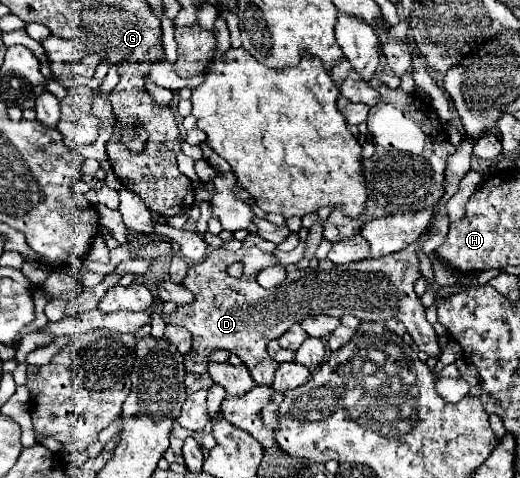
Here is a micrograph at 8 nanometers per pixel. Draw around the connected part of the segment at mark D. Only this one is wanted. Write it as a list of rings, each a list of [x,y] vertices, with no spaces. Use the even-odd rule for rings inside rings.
[[[431,223],[421,239],[417,239],[413,245],[379,259],[365,259],[349,265],[335,265],[333,261],[323,259],[315,267],[307,269],[283,265],[287,279],[281,283],[281,287],[275,289],[263,289],[257,283],[261,269],[277,265],[277,257],[273,253],[265,253],[259,247],[239,249],[235,253],[223,247],[213,249],[201,263],[189,267],[183,281],[185,287],[193,293],[195,301],[189,307],[177,307],[177,311],[169,317],[163,315],[165,323],[181,325],[193,335],[193,347],[185,355],[185,369],[191,373],[205,373],[209,367],[211,351],[227,349],[247,365],[257,385],[273,385],[273,375],[279,363],[267,355],[267,343],[281,337],[291,325],[301,323],[309,315],[355,315],[361,321],[377,323],[395,317],[407,327],[407,333],[413,337],[419,351],[439,355],[441,349],[437,335],[431,323],[425,319],[425,309],[413,291],[415,281],[421,277],[417,251],[423,247],[429,231]],[[233,261],[241,261],[245,265],[241,277],[231,277],[225,273],[227,265]]]

